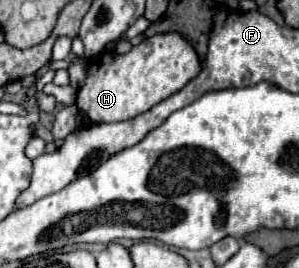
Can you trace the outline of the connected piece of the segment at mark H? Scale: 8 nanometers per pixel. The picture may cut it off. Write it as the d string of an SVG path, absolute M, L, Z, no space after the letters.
M170 31L144 39L124 55L104 51L98 57L90 59L86 69L88 77L84 87L78 91L76 105L94 123L112 123L146 113L162 99L178 93L200 73L202 63L190 41L184 35Z

